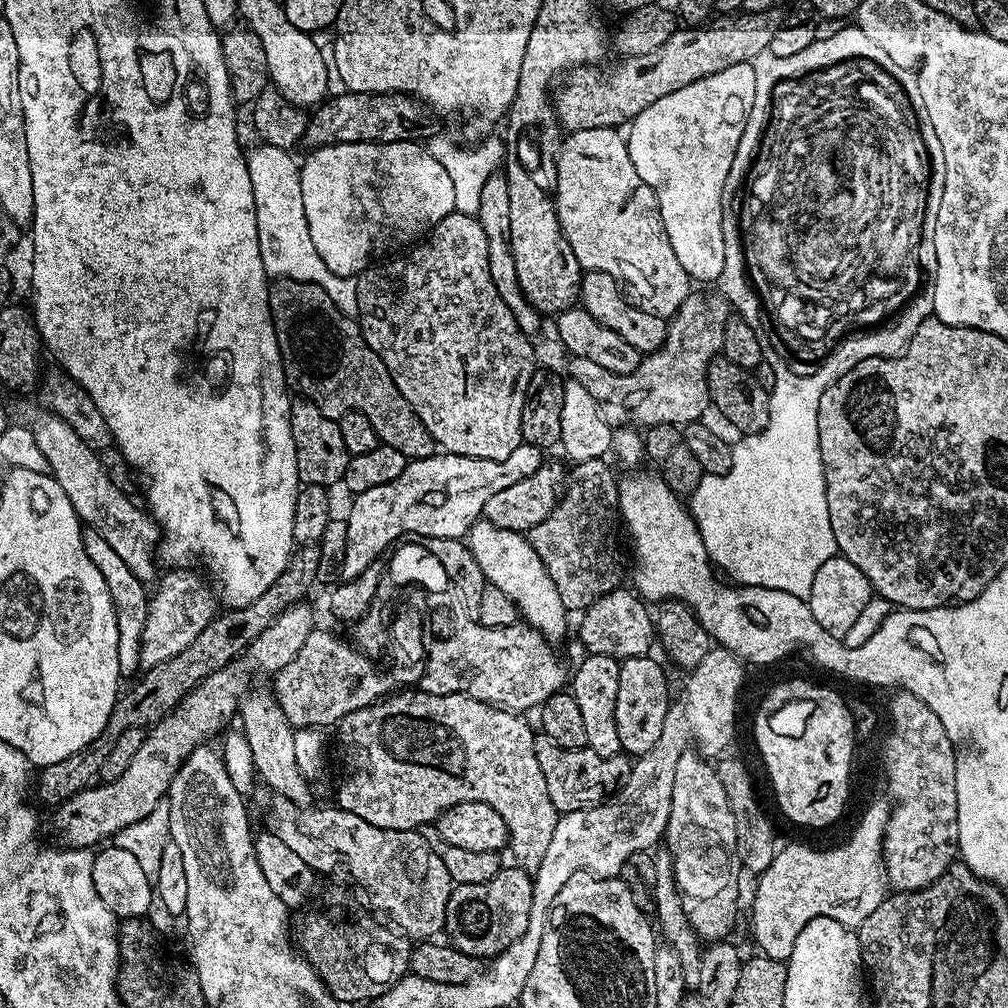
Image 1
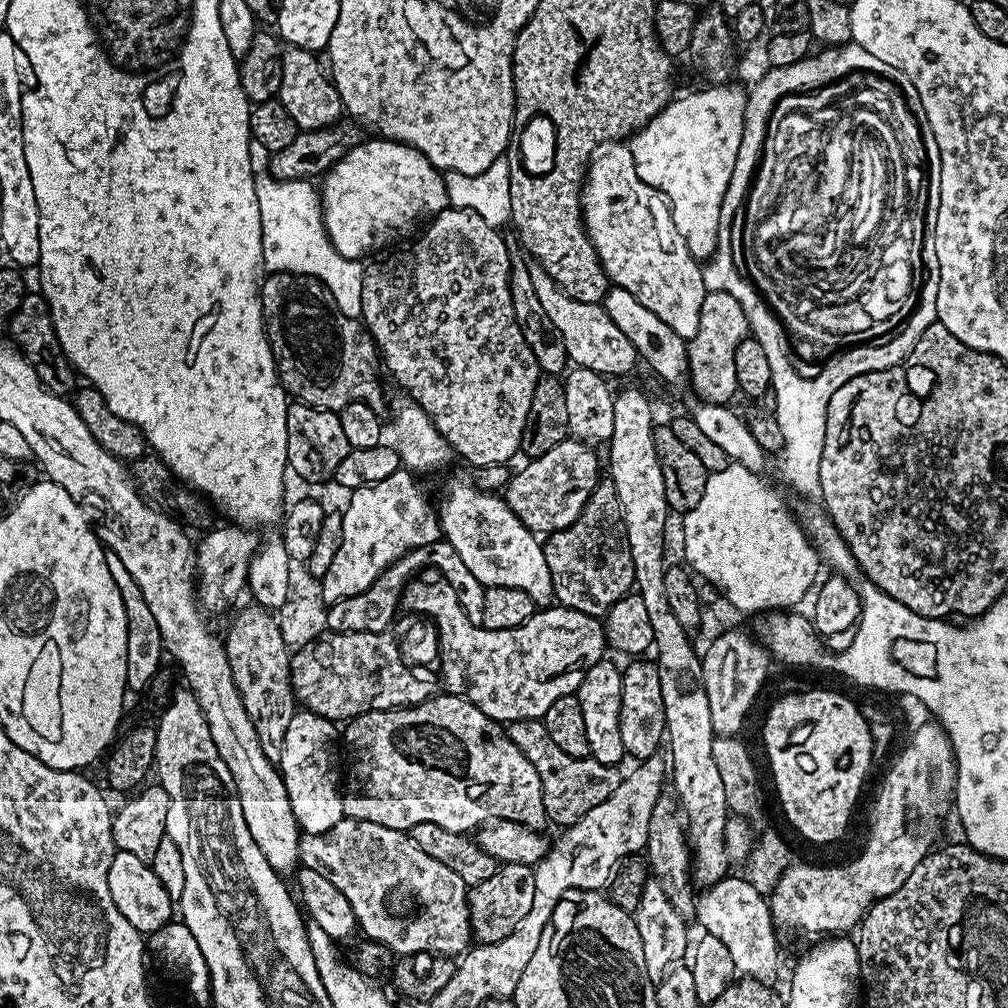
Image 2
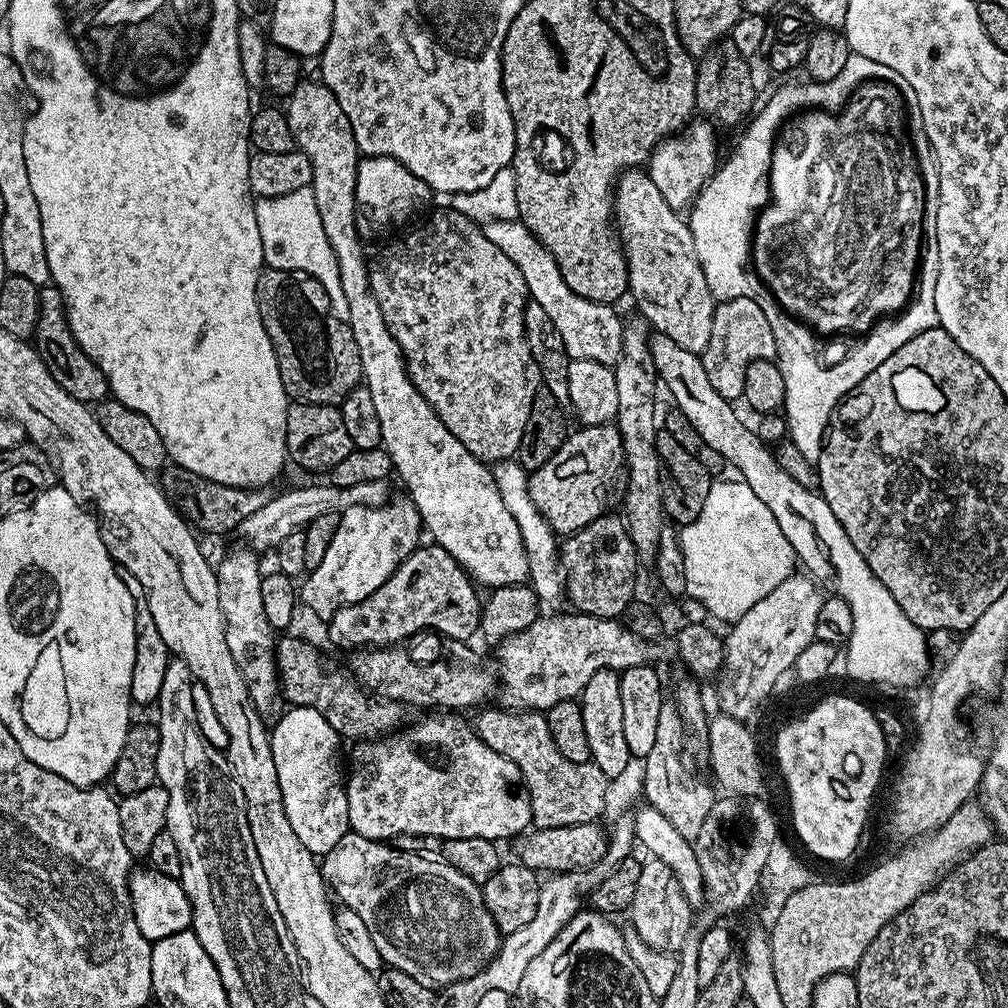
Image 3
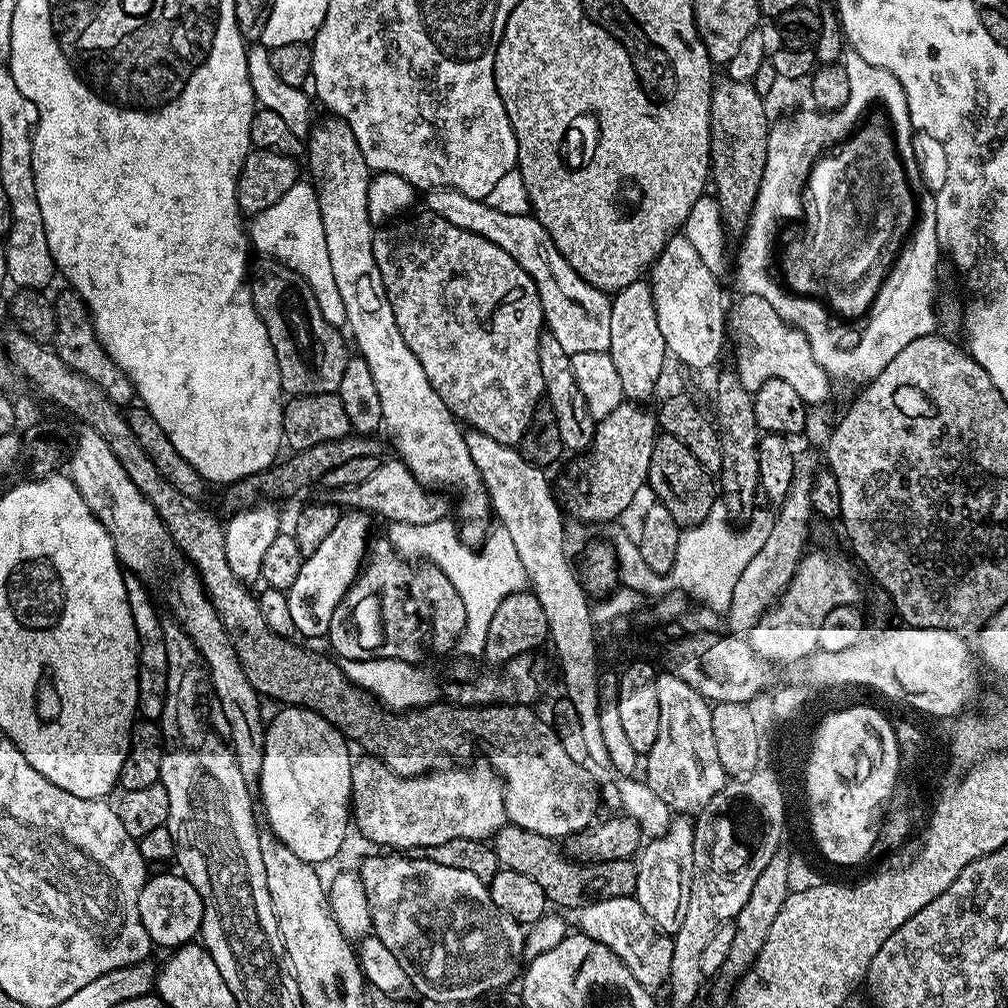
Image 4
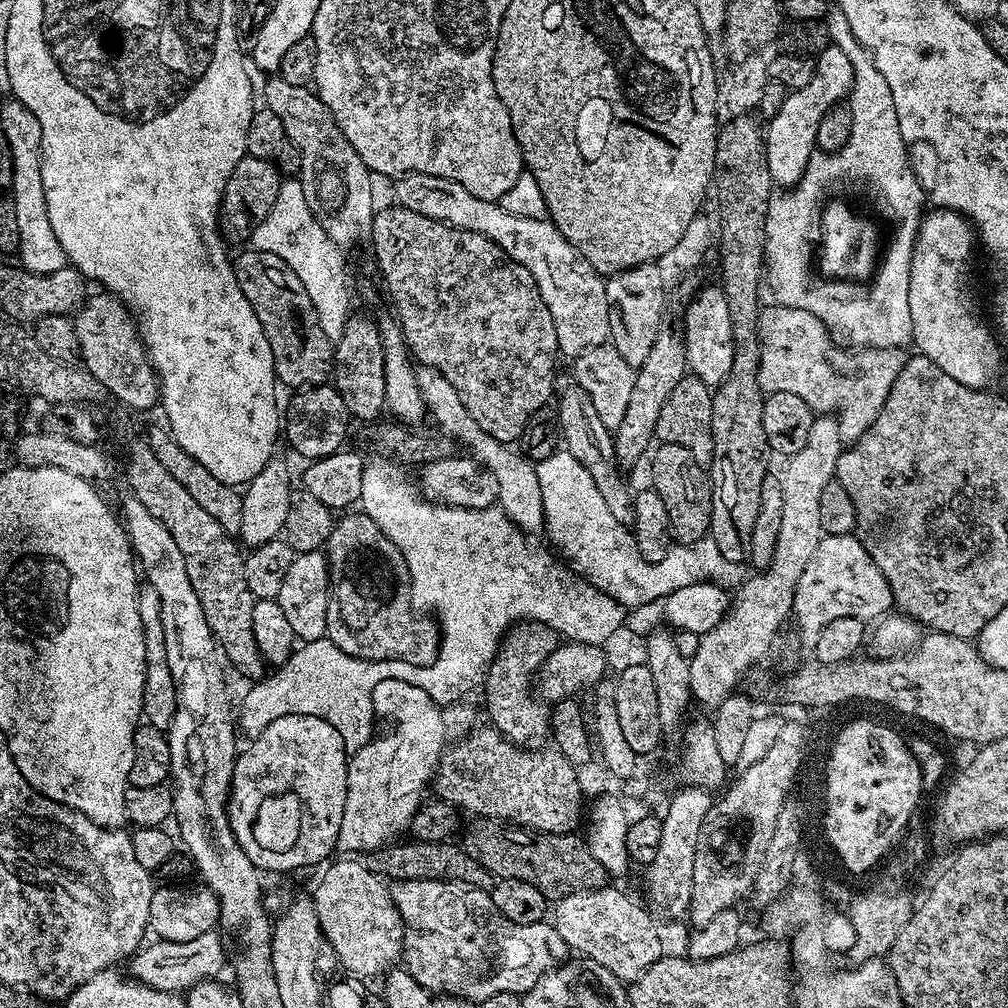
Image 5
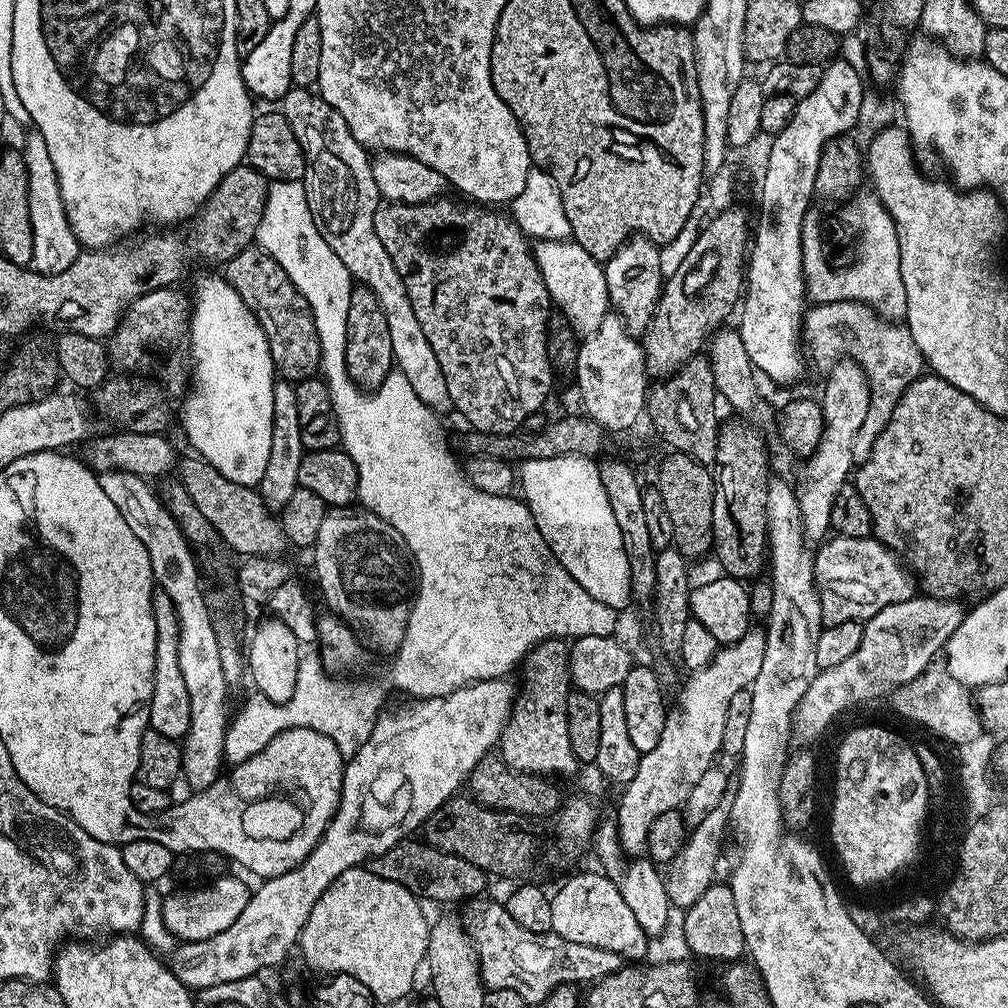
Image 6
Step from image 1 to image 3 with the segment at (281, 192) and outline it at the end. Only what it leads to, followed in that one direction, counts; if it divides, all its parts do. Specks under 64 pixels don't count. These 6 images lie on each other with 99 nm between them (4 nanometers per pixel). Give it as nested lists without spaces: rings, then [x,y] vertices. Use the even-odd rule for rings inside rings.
[[[311,187],[294,190],[291,194],[282,194],[278,198],[257,199],[256,217],[258,234],[262,234],[265,265],[278,270],[302,270],[310,274],[324,288],[328,301],[332,303],[332,313],[340,320],[347,320],[348,306],[346,294],[342,290],[338,262],[326,238],[326,230],[322,228],[318,206],[314,206]]]

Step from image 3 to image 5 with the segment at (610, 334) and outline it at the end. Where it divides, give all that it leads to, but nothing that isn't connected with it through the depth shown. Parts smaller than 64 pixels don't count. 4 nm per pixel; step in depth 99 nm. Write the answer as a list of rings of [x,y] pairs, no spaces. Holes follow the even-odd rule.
[[[410,173],[403,175],[395,181],[396,200],[395,203],[406,210],[414,210],[414,214],[426,214],[426,218],[434,218],[443,224],[449,224],[458,230],[470,230],[490,238],[500,247],[514,262],[526,266],[530,274],[534,274],[538,290],[542,294],[542,302],[546,302],[546,310],[550,310],[550,318],[554,318],[554,330],[558,334],[559,355],[575,358],[581,356],[586,350],[605,343],[608,335],[608,303],[606,302],[606,280],[600,273],[595,272],[562,238],[562,234],[556,229],[552,221],[545,218],[535,220],[534,218],[518,218],[510,214],[495,200],[483,200],[478,194],[470,194],[462,182],[450,181],[449,178],[434,177],[433,174]]]

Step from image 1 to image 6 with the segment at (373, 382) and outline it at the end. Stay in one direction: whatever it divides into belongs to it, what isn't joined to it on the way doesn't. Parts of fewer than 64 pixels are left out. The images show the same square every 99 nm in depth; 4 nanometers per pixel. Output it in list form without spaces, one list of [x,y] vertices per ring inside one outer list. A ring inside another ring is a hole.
[[[259,246],[242,249],[223,265],[222,275],[258,318],[270,346],[273,369],[289,382],[313,379],[320,372],[320,343],[306,298],[290,282],[286,270]]]

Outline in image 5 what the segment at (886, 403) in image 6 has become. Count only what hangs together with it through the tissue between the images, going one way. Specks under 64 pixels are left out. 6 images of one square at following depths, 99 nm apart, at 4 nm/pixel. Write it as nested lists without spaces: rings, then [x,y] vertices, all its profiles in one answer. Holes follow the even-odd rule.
[[[791,306],[761,307],[760,310],[760,389],[798,394],[816,414],[832,414],[840,407],[841,433],[861,436],[874,422],[898,378],[906,359],[899,348],[861,347],[832,357],[834,337],[810,310]]]

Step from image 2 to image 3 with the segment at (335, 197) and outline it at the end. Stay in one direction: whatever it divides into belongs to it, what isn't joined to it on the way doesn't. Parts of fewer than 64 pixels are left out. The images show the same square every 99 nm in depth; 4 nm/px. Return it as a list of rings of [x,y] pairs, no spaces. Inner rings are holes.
[[[364,156],[358,166],[356,183],[356,227],[361,233],[388,232],[392,227],[403,229],[415,212],[428,204],[430,189],[426,182],[412,174],[394,157]]]

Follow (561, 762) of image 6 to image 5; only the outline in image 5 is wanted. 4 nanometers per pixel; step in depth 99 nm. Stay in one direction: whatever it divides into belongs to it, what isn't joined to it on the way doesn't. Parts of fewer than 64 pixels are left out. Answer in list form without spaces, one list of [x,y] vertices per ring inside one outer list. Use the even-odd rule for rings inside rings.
[[[521,620],[513,624],[500,641],[500,648],[496,651],[482,688],[483,691],[488,691],[484,700],[488,703],[491,727],[497,728],[513,744],[540,746],[549,739],[552,710],[536,695],[533,688],[537,670],[544,665],[546,658],[550,658],[550,654],[554,654],[560,643],[560,633],[537,620]]]

